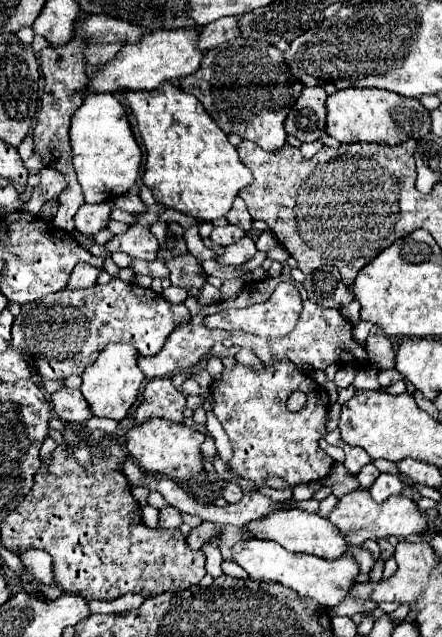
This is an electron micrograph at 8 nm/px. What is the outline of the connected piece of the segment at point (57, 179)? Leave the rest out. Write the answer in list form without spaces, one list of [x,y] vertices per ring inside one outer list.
[[[44,167],[38,171],[38,177],[40,177],[40,185],[34,187],[32,191],[32,197],[30,201],[26,203],[26,209],[32,213],[32,215],[38,215],[40,207],[44,205],[44,201],[50,201],[54,197],[58,197],[62,193],[62,189],[66,189],[66,181],[64,177],[50,169],[50,167]]]

